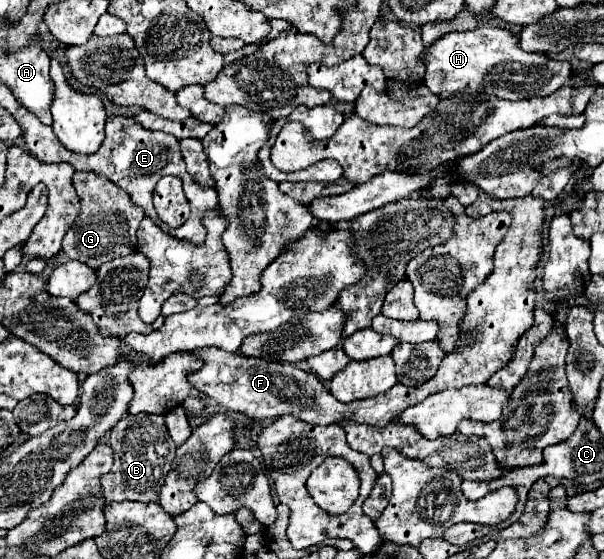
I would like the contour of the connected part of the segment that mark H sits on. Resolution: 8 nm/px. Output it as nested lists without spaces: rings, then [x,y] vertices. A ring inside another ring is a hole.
[[[482,25],[474,31],[446,33],[424,49],[426,63],[424,85],[440,97],[454,93],[484,91],[498,99],[518,101],[526,97],[546,97],[560,89],[570,79],[570,63],[554,61],[546,55],[526,53],[518,47],[518,37],[506,29]]]

